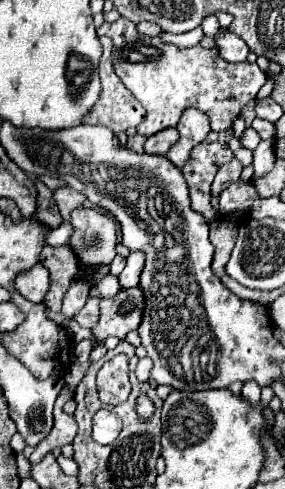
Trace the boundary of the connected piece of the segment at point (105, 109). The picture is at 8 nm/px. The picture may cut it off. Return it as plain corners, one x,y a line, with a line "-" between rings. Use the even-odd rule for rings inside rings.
100,36
102,44
102,58
100,58
100,100
96,102
96,108
84,116
84,124
100,124
110,128
114,134
126,132
128,128
136,128
144,122
144,108
140,102
136,102
128,88
124,88
122,80
116,76
112,68
112,40
108,36

